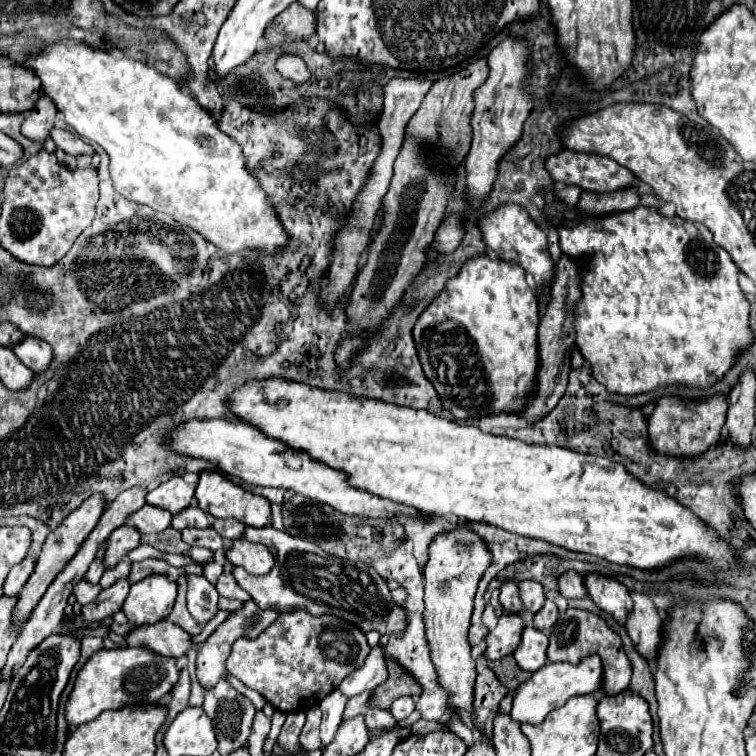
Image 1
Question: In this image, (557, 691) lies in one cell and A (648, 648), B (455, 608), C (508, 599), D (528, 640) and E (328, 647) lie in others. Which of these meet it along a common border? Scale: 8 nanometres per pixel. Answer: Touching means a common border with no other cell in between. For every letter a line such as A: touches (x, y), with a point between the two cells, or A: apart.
A: apart
B: apart
C: apart
D: touches (539, 667)
E: apart

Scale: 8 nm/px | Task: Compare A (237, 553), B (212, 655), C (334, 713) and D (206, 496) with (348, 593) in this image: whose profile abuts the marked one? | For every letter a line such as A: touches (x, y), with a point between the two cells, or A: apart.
A: touches (269, 550)
B: touches (263, 607)
C: apart
D: touches (255, 527)

